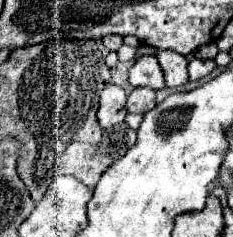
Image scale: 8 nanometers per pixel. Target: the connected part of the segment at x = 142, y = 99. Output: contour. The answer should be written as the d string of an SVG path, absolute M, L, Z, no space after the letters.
M135 87L127 99L129 113L147 113L155 107L155 91L151 87Z

